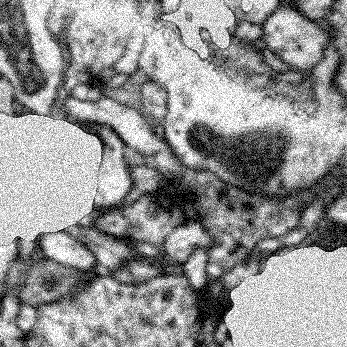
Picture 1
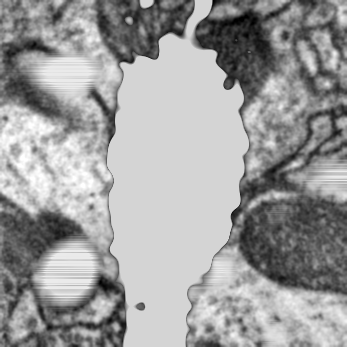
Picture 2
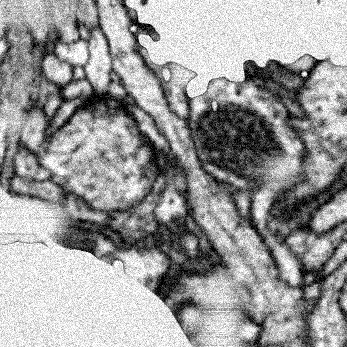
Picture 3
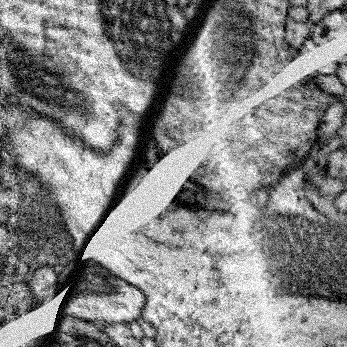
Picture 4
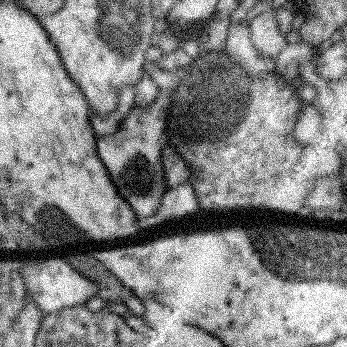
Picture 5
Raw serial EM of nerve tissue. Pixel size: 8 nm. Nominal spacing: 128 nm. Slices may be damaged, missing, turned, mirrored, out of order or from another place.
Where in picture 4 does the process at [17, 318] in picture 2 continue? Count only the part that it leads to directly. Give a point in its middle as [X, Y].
[43, 283]

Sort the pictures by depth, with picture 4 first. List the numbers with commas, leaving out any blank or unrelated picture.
4, 2, 5, 3, 1

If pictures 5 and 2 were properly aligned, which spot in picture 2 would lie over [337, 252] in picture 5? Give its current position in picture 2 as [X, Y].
[341, 266]

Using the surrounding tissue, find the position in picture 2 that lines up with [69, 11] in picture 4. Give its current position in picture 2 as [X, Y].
[72, 21]

